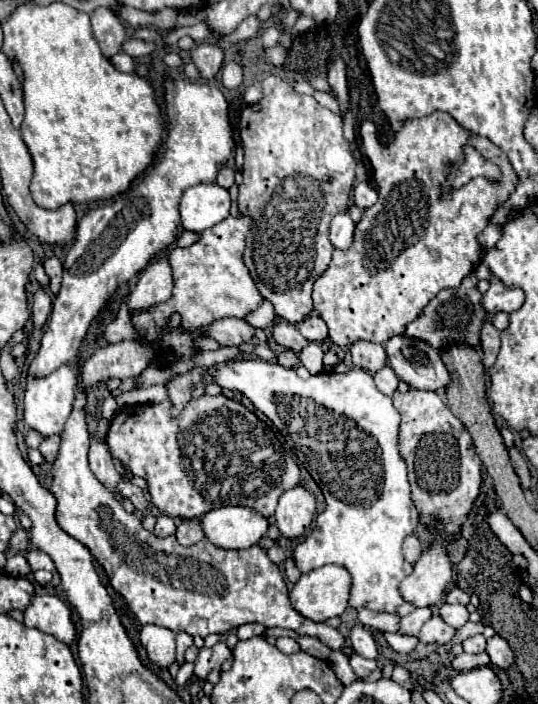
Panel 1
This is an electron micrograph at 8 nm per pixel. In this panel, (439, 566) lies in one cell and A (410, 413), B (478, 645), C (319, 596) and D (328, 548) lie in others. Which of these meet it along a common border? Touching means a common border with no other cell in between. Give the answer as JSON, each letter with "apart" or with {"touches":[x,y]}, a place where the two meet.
{"A":{"touches":[444,538]},"B":"apart","C":"apart","D":{"touches":[399,585]}}

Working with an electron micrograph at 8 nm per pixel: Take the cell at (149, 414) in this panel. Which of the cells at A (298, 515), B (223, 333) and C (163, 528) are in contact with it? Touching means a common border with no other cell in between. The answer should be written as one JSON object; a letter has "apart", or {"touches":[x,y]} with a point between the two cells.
{"A":{"touches":[281,495]},"B":"apart","C":{"touches":[165,514]}}

